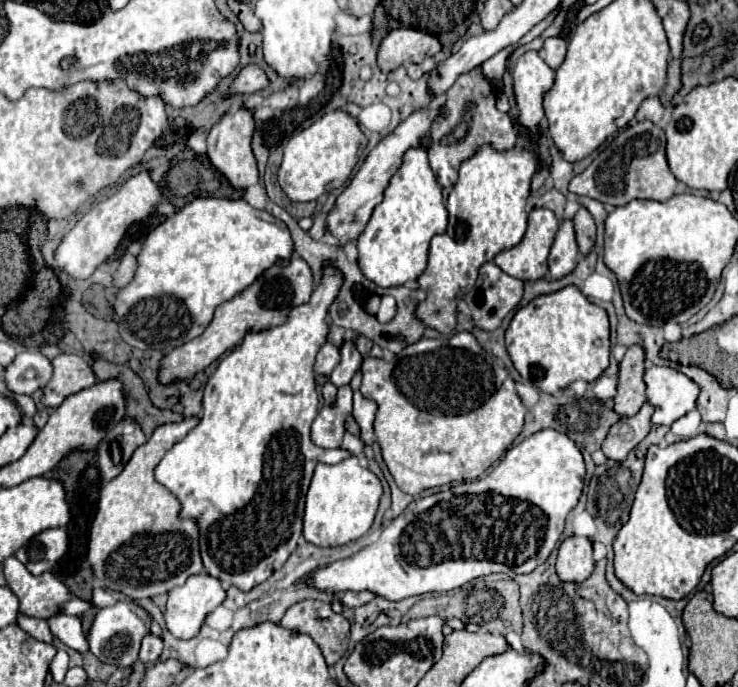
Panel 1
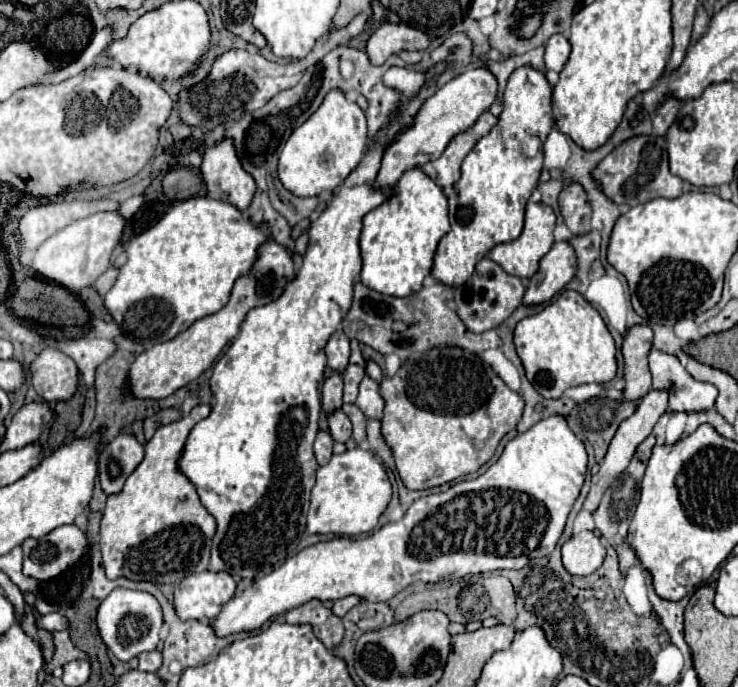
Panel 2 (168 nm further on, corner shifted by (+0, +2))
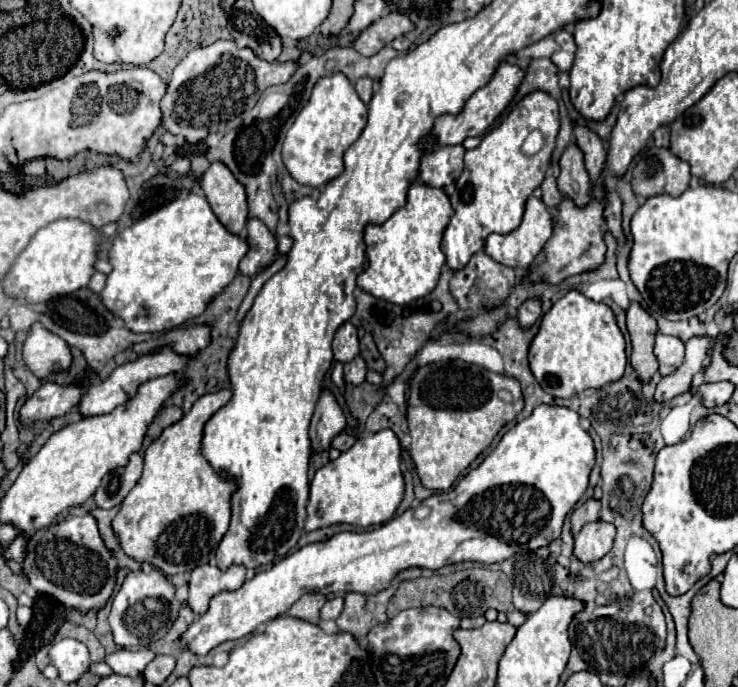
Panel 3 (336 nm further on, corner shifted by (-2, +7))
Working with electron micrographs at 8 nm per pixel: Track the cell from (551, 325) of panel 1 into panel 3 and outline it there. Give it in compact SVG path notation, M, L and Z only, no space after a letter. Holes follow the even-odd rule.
M577 290L567 292L541 318L539 332L529 348L529 364L541 388L557 398L569 398L587 388L601 388L619 380L625 374L627 354L613 310L607 304L585 298Z

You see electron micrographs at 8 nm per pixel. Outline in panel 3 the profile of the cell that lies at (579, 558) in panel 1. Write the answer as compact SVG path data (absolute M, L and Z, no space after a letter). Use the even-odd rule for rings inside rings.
M587 522L575 536L575 556L585 564L601 560L611 550L615 532L615 526L609 522Z

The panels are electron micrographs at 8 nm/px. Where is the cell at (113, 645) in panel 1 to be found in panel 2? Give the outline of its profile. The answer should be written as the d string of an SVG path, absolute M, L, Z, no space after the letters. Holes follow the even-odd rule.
M113 589L111 595L101 601L97 609L97 627L107 649L119 659L129 661L143 651L153 651L159 643L159 629L163 625L161 607L151 593L131 591L131 589Z

